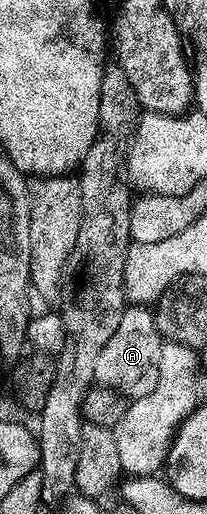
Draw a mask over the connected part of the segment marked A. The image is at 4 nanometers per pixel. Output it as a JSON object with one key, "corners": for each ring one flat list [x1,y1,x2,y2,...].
{"corners":[[124,307,121,314,121,322,117,322,117,330,113,330,113,338,109,338,109,342,105,342,105,350,101,350,101,354,97,354,96,381,102,387,117,390,122,396,128,398,153,394,153,390,157,386,157,374,161,366,161,350,164,343,163,335,157,330,155,313,150,307]]}

